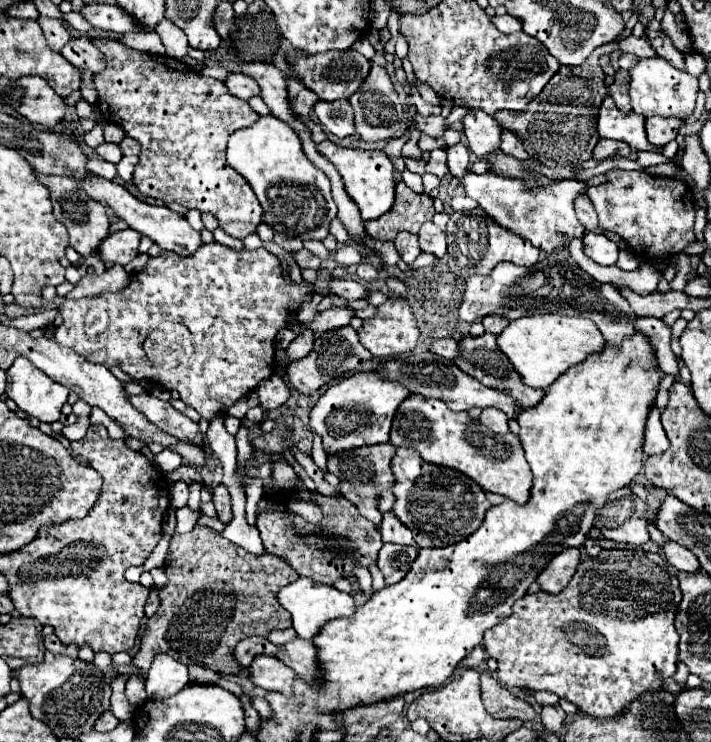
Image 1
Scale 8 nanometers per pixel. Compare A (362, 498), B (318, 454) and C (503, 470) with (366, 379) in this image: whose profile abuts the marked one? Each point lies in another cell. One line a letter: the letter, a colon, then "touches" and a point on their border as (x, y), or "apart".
A: touches (358, 446)
B: touches (321, 442)
C: touches (393, 417)

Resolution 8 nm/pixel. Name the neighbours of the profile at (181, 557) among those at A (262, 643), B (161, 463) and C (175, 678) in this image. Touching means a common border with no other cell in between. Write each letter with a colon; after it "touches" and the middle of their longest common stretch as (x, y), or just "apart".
A: touches (237, 643)
B: apart
C: touches (172, 657)

